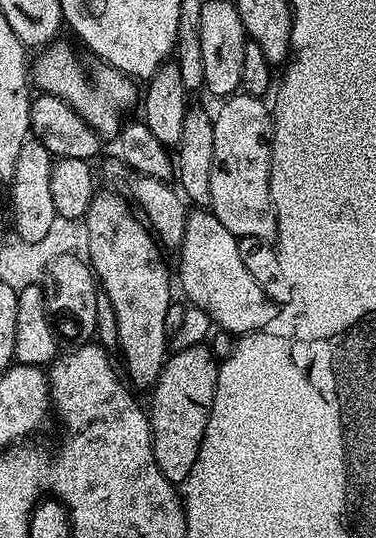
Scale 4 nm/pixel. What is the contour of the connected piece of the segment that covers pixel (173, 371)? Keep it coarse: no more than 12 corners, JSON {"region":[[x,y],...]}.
{"region":[[173,352],[149,392],[156,465],[185,484],[208,429],[220,366]]}

